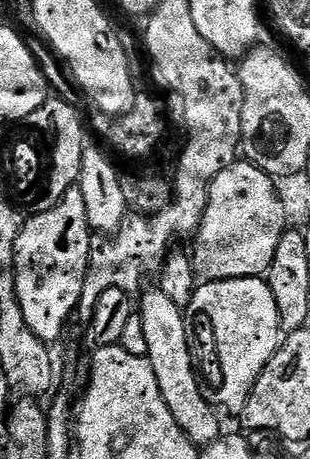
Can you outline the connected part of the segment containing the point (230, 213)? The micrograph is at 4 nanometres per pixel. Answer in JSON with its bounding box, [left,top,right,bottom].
[193,161,288,280]

